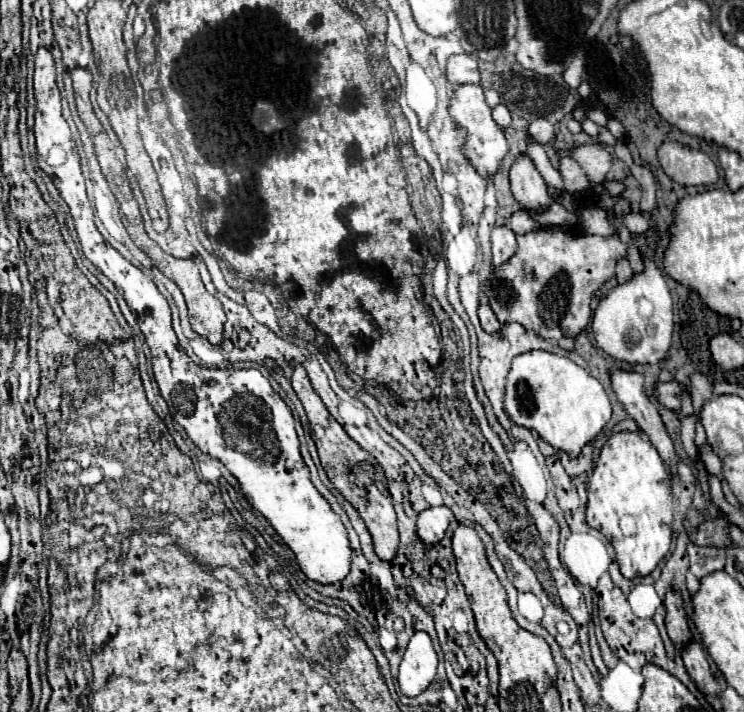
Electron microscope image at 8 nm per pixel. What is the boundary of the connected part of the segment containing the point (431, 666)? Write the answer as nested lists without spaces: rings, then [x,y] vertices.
[[[416,632],[410,638],[408,648],[400,662],[400,674],[398,674],[400,692],[406,696],[422,694],[434,680],[436,666],[438,658],[432,648],[430,636],[426,632]]]

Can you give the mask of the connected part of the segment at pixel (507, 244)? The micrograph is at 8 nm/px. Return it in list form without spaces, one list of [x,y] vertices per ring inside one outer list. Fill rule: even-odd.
[[[496,226],[492,230],[492,262],[494,266],[504,264],[516,252],[516,236],[508,226]]]

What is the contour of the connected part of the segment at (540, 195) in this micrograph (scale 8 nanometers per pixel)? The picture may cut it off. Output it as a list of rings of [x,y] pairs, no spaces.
[[[522,154],[510,168],[512,194],[526,212],[544,212],[550,208],[554,198],[548,194],[548,188],[538,174],[534,162]]]

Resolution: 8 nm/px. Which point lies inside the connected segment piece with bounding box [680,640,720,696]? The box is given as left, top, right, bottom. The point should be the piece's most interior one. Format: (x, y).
(695, 660)

